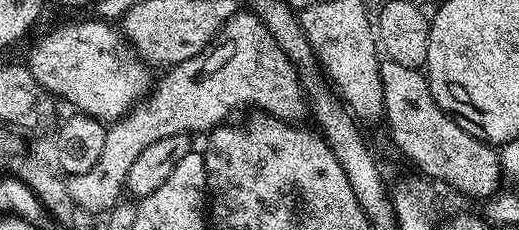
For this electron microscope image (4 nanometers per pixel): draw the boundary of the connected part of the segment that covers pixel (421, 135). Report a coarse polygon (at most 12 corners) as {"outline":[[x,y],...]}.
{"outline":[[383,59],[396,148],[464,196],[501,187],[500,153],[434,102],[419,68]]}

